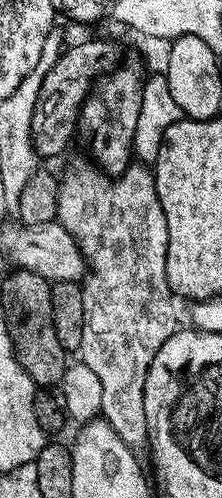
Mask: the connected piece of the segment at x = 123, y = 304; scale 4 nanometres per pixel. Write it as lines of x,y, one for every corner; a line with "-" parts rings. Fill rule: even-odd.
91,160
76,161
60,181
56,221
76,241
84,256
90,276
83,282
84,326
82,343
78,350
82,363
98,375
102,383
103,420
133,451
143,450
148,443
144,384
154,355
178,332
176,304
178,298
166,279
166,251
168,228
162,203
156,194
156,178
153,170
144,163
129,164
128,169
113,179
100,172

